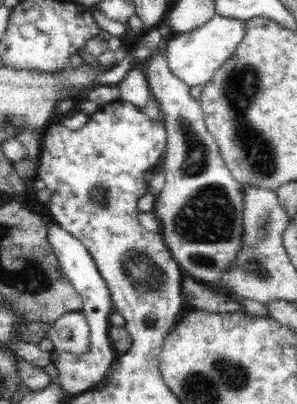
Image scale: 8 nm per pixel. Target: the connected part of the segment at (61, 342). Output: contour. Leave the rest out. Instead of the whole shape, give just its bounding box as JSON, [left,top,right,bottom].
[50,310,90,359]

